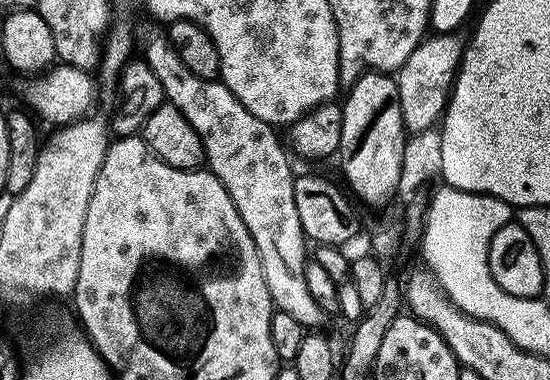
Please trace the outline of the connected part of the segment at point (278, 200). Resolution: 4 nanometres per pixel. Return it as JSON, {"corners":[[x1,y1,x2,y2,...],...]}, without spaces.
{"corners":[[166,87,165,99,191,122,205,147,208,171,225,187,231,202,235,202,235,210,239,210,239,218,243,218,259,250,263,278,267,278,267,290,276,311,286,312,295,323,309,328,305,330,320,329,317,327,326,323,327,317,319,310,319,302,311,298,311,290,307,290,305,265,311,252,305,249,307,237,303,222,299,222,299,206,295,206,297,181,289,165,291,156,282,137,277,137,278,129,255,118,227,87,193,87,197,88]]}

